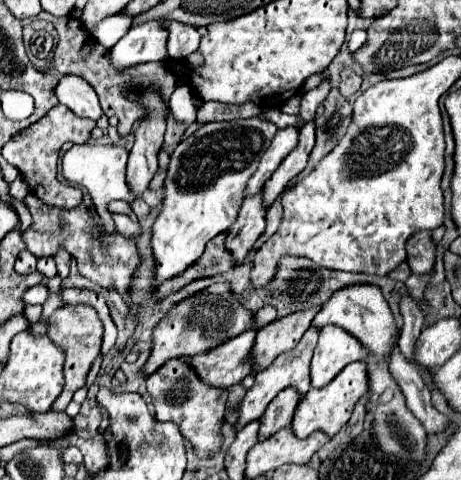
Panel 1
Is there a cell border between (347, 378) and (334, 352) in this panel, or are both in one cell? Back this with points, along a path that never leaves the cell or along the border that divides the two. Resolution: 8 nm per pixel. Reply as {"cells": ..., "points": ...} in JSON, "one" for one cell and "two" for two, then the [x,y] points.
{"cells":"two","points":[[311,388],[321,389],[325,387],[332,379],[336,378],[336,375],[346,365],[365,360]]}

